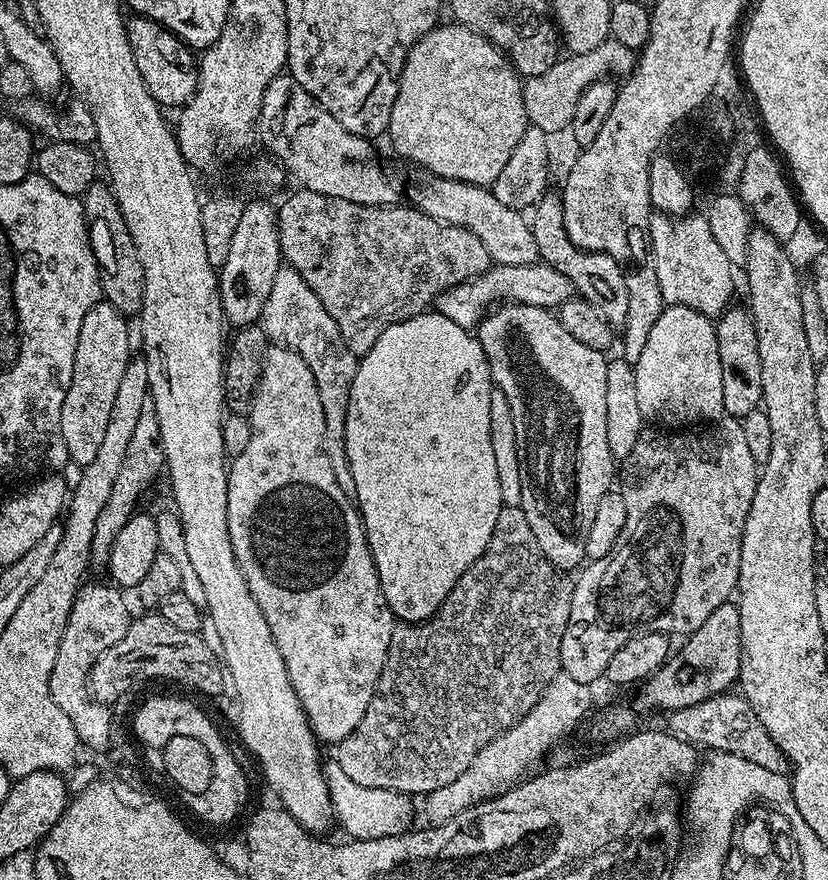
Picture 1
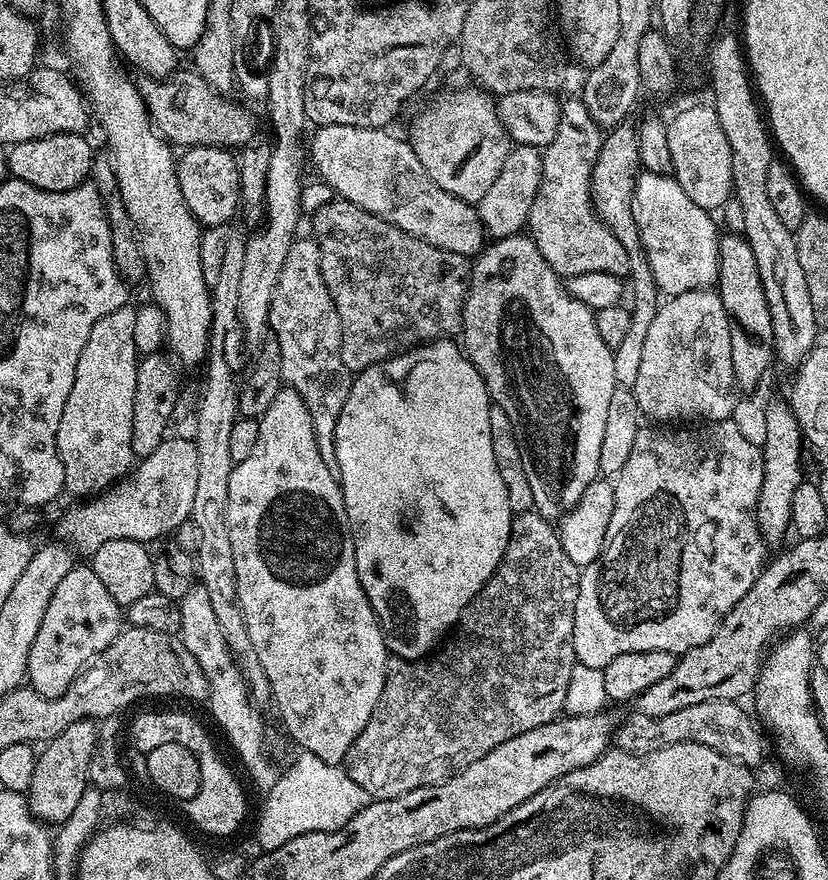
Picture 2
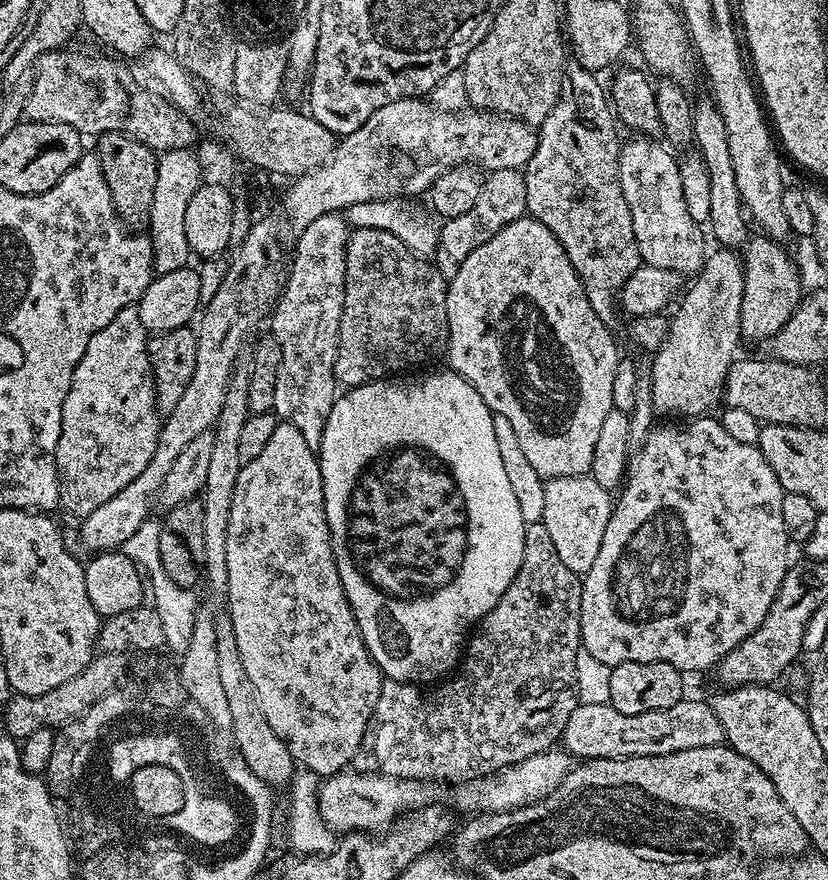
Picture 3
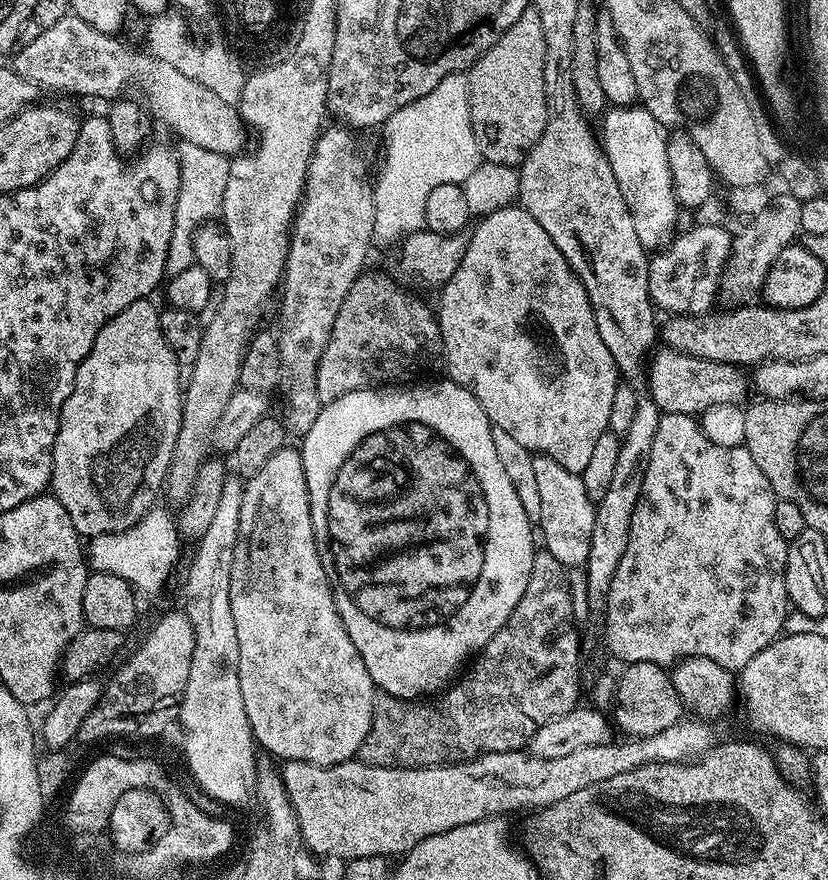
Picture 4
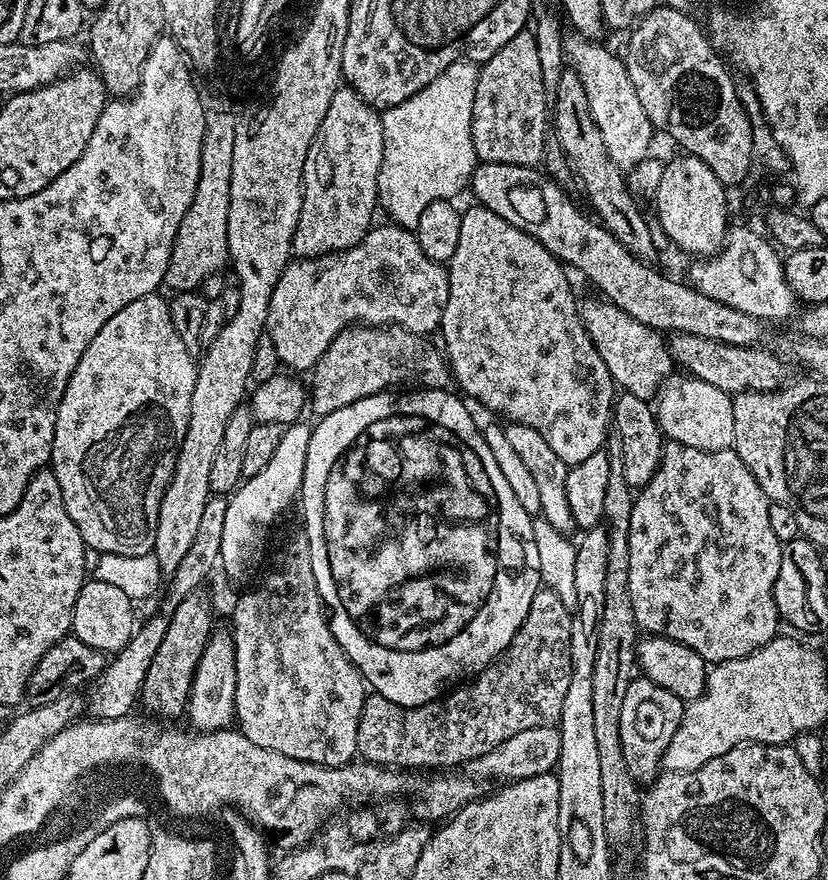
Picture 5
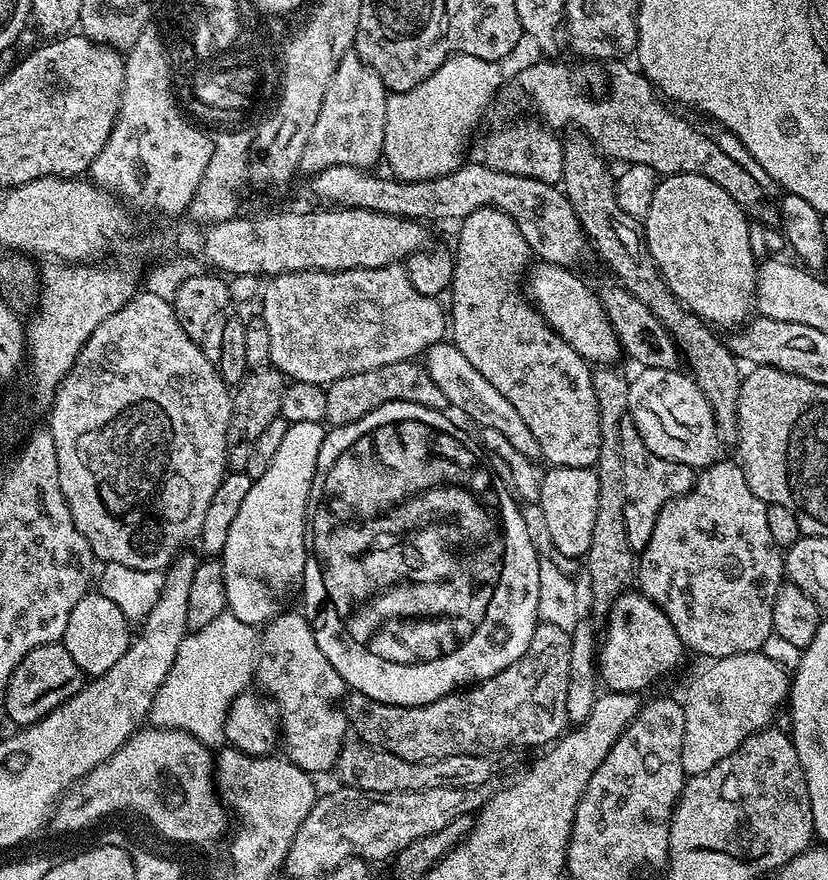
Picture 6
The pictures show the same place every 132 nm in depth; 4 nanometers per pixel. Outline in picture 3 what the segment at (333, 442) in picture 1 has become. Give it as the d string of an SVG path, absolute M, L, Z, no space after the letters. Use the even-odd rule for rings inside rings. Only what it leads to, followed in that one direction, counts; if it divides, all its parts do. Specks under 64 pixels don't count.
M327 212L322 214L322 218L314 218L314 222L310 222L310 226L306 226L306 230L302 230L302 234L295 237L296 253L293 254L292 260L290 256L290 267L286 272L286 279L282 284L282 291L270 312L270 320L272 316L271 335L278 338L278 346L282 346L282 366L278 366L278 383L274 385L274 412L281 421L298 426L298 430L302 430L302 438L306 438L306 446L310 446L310 450L319 453L322 446L322 434L326 426L326 418L330 418L330 410L334 406L338 395L338 385L336 383L336 375L334 374L334 358L338 354L338 330L342 322L342 306L344 305L344 283L346 282L346 246L348 245L348 234L350 225L340 212Z

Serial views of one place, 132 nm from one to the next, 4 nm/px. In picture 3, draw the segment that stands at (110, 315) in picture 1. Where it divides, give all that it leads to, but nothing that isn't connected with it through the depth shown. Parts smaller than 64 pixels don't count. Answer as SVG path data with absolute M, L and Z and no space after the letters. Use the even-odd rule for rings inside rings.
M135 306L118 310L114 319L86 342L86 354L82 354L74 370L70 394L66 394L66 402L62 402L62 434L58 434L56 469L60 479L59 507L73 512L76 518L90 515L102 502L110 502L110 498L130 486L130 482L150 466L150 458L154 458L162 413L156 408L152 363L148 357L149 339L150 334L142 326Z

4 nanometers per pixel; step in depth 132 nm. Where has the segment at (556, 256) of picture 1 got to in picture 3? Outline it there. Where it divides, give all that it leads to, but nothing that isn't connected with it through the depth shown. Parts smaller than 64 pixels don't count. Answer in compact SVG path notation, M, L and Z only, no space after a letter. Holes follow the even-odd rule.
M572 62L567 65L564 81L560 87L558 102L554 106L554 110L550 110L550 114L545 118L544 123L539 125L537 149L534 150L534 156L530 158L527 167L523 169L523 173L524 181L526 182L527 215L534 217L538 222L542 222L542 226L546 226L546 230L550 230L554 234L554 238L558 238L558 242L562 242L562 250L566 250L566 258L570 258L570 262L586 290L586 298L590 298L590 306L594 306L594 314L598 314L598 318L602 318L604 324L612 326L615 325L616 312L618 316L618 293L620 287L630 278L630 274L634 274L634 270L640 268L642 261L640 259L640 251L638 250L638 242L634 238L634 222L630 218L630 206L626 206L626 194L622 194L622 182L618 174L620 145L622 143L621 137L616 137L618 120L614 115L614 108L610 103L610 96L606 91L605 85L603 88L596 81L596 78L598 76L595 71L584 69L578 63Z

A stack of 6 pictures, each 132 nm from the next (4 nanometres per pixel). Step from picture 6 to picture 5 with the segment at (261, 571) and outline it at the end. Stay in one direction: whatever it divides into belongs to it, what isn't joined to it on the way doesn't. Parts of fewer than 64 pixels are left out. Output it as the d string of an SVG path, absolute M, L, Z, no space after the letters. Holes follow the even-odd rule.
M304 422L289 424L282 434L282 443L278 445L274 458L270 458L270 463L264 467L261 472L247 477L241 483L240 487L235 489L228 496L228 505L226 506L226 523L222 530L222 546L220 547L219 567L224 568L224 572L232 580L240 580L252 568L252 559L256 556L256 547L260 544L260 539L264 536L264 531L287 510L291 504L297 503L302 478L306 470L306 450L312 437L312 428L304 425Z

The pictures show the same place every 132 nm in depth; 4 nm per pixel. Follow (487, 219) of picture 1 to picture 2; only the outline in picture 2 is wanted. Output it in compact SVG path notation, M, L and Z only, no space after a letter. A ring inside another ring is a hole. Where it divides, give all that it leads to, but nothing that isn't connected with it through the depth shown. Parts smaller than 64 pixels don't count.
M325 124L315 129L316 133L312 136L312 148L310 144L310 164L316 167L316 172L333 188L335 195L342 200L349 200L358 206L362 206L362 210L370 210L370 214L374 214L378 218L382 218L386 222L390 222L394 226L398 226L398 230L402 230L406 234L410 234L414 238L422 238L426 242L430 242L430 246L441 248L442 250L450 250L454 254L462 254L469 258L475 257L484 251L486 247L486 233L484 223L480 221L479 211L473 205L467 204L462 198L454 198L454 194L446 194L446 190L442 190L438 186L438 182L434 182L426 174L426 170L422 170L422 162L418 162L418 154L414 154L411 143L407 139L404 140L400 136L395 136L392 130L388 128L363 128L362 126L338 126L337 124Z

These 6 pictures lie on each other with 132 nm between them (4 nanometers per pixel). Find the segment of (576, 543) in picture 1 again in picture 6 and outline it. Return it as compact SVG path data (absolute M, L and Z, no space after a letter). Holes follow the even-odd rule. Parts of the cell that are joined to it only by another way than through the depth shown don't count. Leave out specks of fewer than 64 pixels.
M497 208L474 210L474 214L459 221L460 233L454 247L454 274L452 275L452 312L450 308L450 340L463 356L510 401L510 406L530 426L534 442L538 442L540 456L548 459L551 467L595 468L600 449L598 426L598 398L594 398L593 369L557 332L540 317L522 291L522 281L534 257L522 230L514 226L514 218Z

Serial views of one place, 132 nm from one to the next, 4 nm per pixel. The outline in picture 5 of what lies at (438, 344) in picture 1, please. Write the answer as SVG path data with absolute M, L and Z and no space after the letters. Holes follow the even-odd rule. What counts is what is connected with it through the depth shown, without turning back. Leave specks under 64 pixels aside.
M421 388L407 394L393 395L396 396L393 400L388 392L379 392L350 406L342 406L342 410L334 410L334 414L319 417L312 428L306 450L306 470L298 497L299 507L304 507L302 535L310 546L314 582L338 646L342 646L350 662L354 662L354 666L364 675L371 691L407 708L441 699L453 686L483 672L497 656L502 655L506 646L510 646L514 634L518 634L522 622L526 622L530 602L534 602L534 594L542 587L538 547L532 529L533 517L522 510L518 498L514 498L514 490L510 490L502 470L498 470L498 462L494 462L490 446L486 446L478 420L476 424L471 410L463 404L465 401L453 392L443 388Z

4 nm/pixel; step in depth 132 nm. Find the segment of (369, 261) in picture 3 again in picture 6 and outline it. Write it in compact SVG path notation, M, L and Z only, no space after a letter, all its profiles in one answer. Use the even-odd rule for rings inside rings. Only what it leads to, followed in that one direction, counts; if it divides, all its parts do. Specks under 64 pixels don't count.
M415 359L394 362L390 366L382 366L376 370L366 370L357 376L338 378L324 388L324 393L326 394L326 414L324 415L324 420L332 428L341 428L350 422L358 422L358 418L366 418L366 414L370 414L370 410L378 410L378 406L382 406L386 402L414 402L418 406L441 410L449 407L446 394L442 394L442 390L438 390L438 385L434 383L434 378L430 378L425 368L417 363Z

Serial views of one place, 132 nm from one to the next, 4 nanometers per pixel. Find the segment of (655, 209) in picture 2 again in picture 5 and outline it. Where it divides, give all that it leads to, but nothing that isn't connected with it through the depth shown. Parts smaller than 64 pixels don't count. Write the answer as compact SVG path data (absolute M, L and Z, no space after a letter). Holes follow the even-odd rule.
M569 35L566 40L566 60L576 71L578 78L582 78L582 86L586 86L590 114L594 114L594 122L598 122L598 130L602 130L602 142L606 142L610 158L614 158L619 168L631 170L653 151L654 129L646 111L642 110L642 105L638 102L637 91L627 73L625 61L602 45L603 43L588 40L584 36Z

